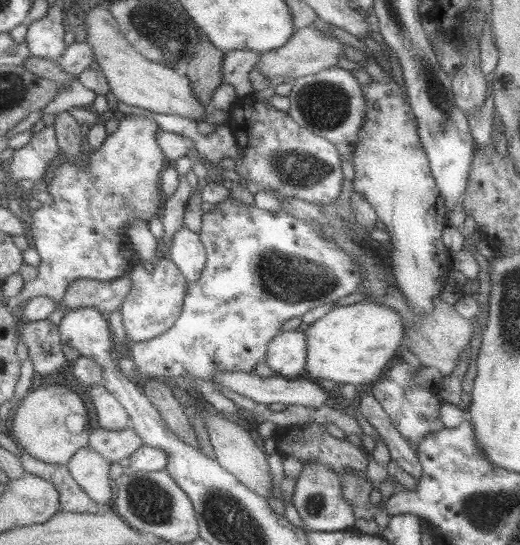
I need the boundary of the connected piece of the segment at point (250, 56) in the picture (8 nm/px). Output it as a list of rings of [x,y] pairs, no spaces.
[[[240,49],[225,52],[222,62],[223,80],[232,86],[238,98],[253,94],[248,72],[257,64],[260,55],[258,52]]]

